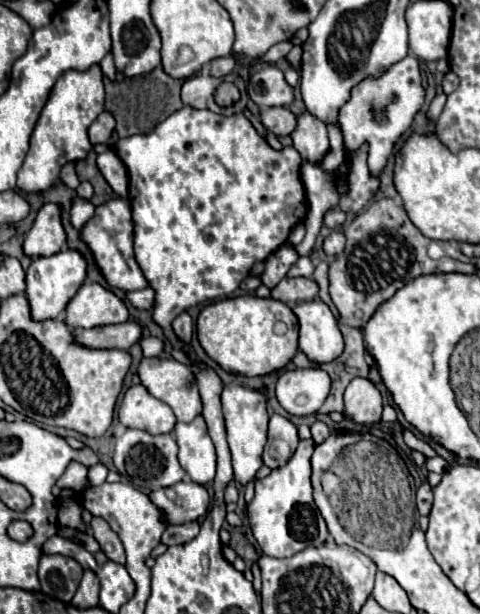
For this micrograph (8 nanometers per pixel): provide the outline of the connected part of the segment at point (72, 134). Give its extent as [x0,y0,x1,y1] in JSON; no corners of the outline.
[18,65,104,193]

